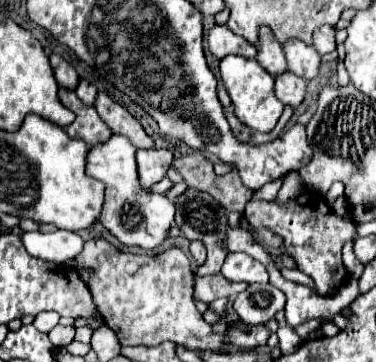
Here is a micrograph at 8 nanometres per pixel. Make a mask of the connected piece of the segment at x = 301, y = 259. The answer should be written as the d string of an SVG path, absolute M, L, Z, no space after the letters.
M304 193L294 201L286 201L284 205L270 201L248 201L244 215L252 229L268 229L282 237L282 245L278 249L268 249L272 259L280 259L282 255L294 259L296 267L314 281L318 295L332 297L338 293L348 277L342 263L342 245L350 239L356 239L356 233L354 223L336 215L324 197L316 193Z

